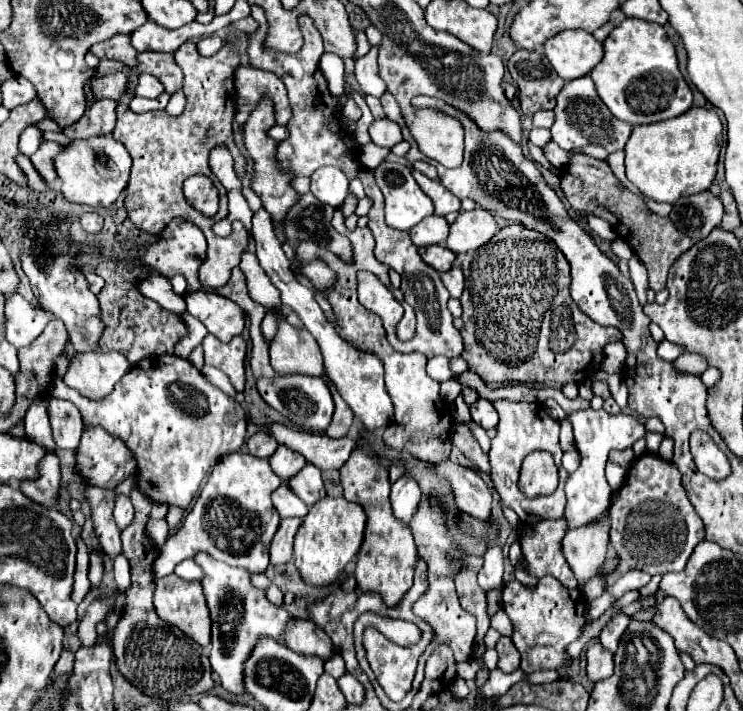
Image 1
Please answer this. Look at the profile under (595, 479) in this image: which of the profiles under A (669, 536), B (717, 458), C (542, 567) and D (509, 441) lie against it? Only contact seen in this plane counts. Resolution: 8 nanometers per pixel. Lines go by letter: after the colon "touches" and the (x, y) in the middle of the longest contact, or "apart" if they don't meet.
A: touches (610, 502)
B: apart
C: touches (566, 521)
D: touches (565, 502)

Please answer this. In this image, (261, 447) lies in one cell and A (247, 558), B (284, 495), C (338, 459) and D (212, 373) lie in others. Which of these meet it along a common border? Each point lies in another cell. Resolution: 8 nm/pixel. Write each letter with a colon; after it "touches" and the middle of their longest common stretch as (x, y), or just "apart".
A: touches (255, 455)
B: apart
C: touches (274, 438)
D: apart

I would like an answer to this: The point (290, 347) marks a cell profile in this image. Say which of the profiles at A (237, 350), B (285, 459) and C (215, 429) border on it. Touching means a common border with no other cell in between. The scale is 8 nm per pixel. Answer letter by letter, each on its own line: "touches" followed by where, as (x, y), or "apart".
A: apart
B: apart
C: apart

